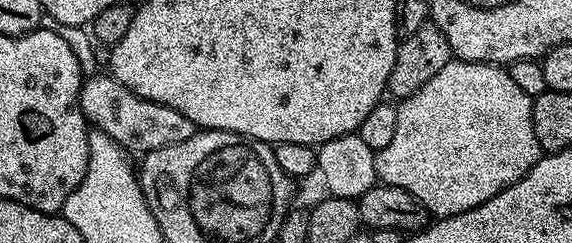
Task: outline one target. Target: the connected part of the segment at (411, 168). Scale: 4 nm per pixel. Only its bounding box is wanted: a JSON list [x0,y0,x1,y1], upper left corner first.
[375,59,541,218]

